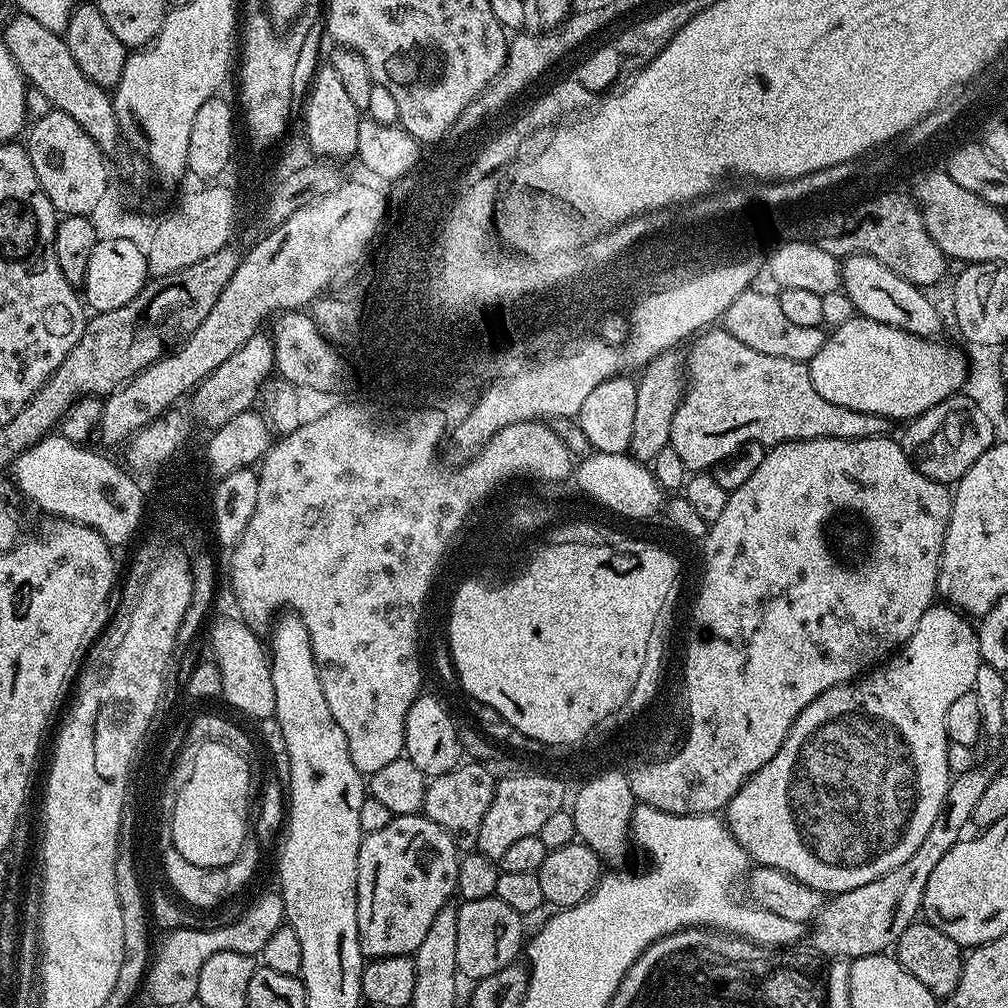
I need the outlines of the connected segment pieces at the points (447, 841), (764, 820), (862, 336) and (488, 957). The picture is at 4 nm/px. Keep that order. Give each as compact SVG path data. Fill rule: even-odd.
M423 814L393 816L382 830L361 839L356 917L360 952L365 958L415 954L438 912L457 895L460 857L450 833Z
M951 606L943 607L928 608L926 614L922 614L922 622L918 622L914 634L910 634L903 648L887 662L847 684L834 686L818 698L814 698L814 702L810 702L810 706L806 706L806 710L802 710L802 714L798 714L798 718L790 726L778 754L774 754L774 758L770 758L770 762L766 762L766 766L762 766L762 770L753 774L740 787L738 794L734 794L726 809L726 823L736 841L747 850L749 857L757 865L782 870L798 878L798 882L822 894L839 894L854 890L858 886L866 886L866 882L874 882L874 878L882 878L882 874L890 874L890 870L902 866L902 862L906 862L906 858L910 858L910 854L914 854L914 850L922 846L922 838L930 834L930 826L934 826L934 818L938 818L942 810L942 802L946 798L946 790L950 783L947 766L949 742L946 734L946 713L958 697L972 690L974 678L978 675L982 663L980 643L973 621L965 613Z
M852 314L849 320L842 321L833 332L827 333L822 350L818 350L818 354L814 354L814 358L807 363L808 373L814 382L814 390L818 390L826 402L834 402L834 406L878 414L890 422L907 422L963 389L969 370L968 359L960 348L951 348L940 342L936 338L915 336L906 330Z
M497 896L477 900L465 900L457 907L458 942L457 973L468 982L490 978L502 966L517 963L519 954L526 944L526 920Z

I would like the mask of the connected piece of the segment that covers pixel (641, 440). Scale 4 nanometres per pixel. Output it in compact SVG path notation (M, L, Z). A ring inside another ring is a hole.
M673 351L664 352L652 359L641 371L637 379L637 409L634 412L633 433L629 455L640 463L651 463L660 450L666 448L671 440L670 426L673 425L674 414L684 396L686 387L686 364Z

